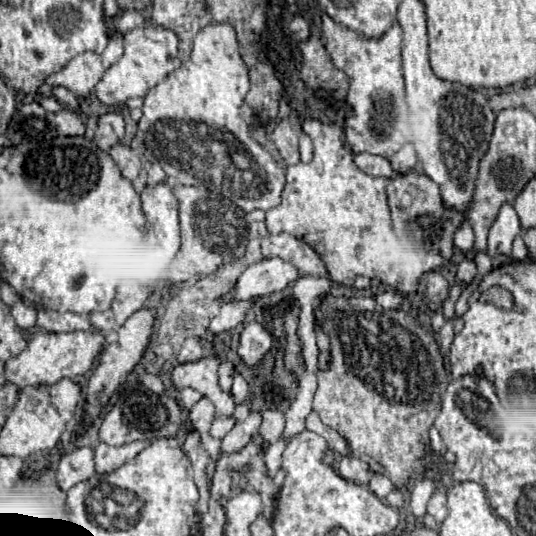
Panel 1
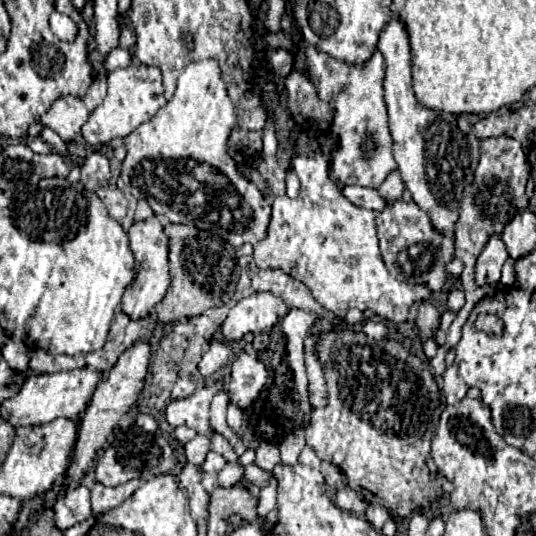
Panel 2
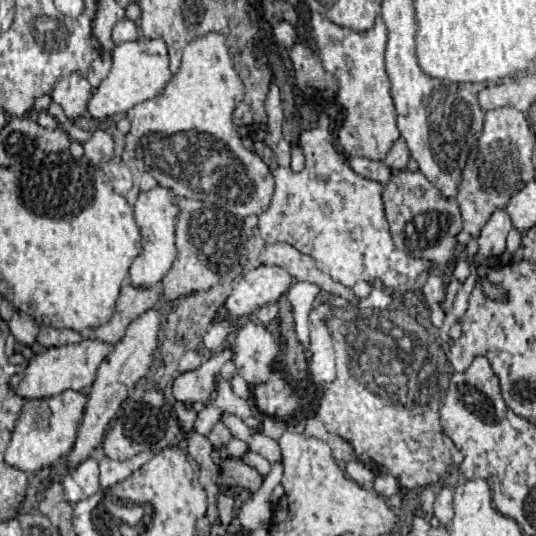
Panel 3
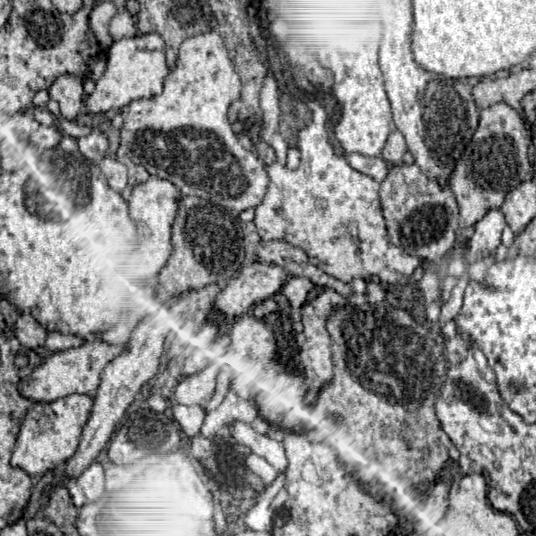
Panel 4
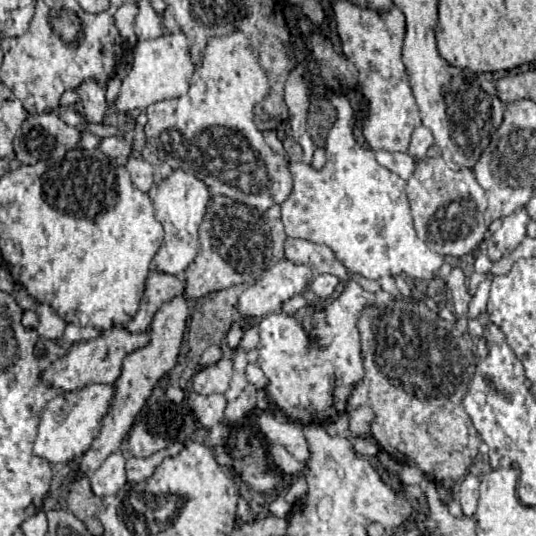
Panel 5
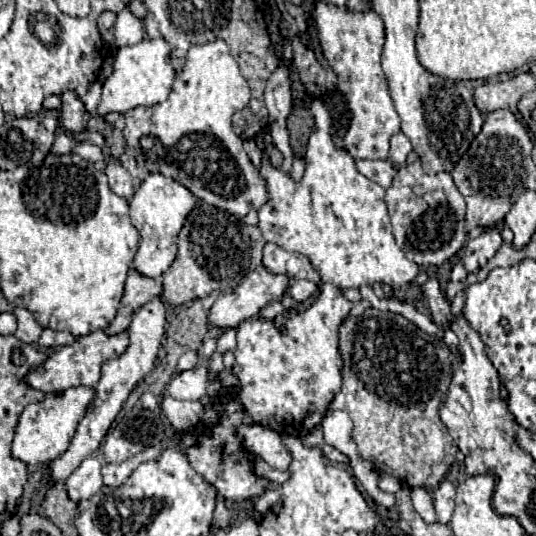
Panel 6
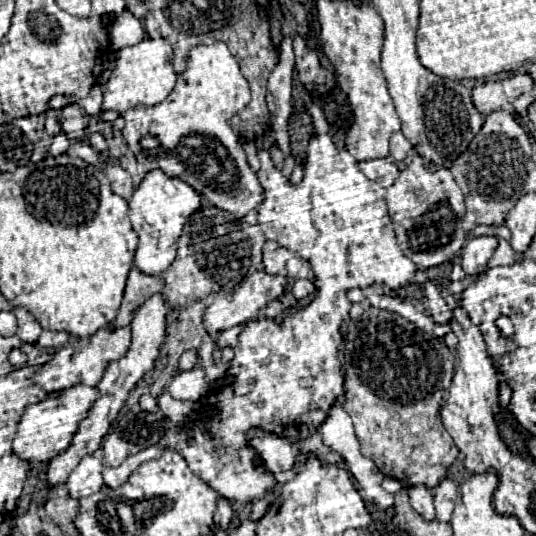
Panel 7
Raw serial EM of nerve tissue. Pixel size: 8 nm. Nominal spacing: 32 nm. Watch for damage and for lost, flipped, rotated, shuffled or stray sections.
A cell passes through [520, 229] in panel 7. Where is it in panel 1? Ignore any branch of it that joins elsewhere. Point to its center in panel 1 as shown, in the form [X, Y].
[532, 206]

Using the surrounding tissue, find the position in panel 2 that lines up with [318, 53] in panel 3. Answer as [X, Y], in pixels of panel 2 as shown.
[314, 81]

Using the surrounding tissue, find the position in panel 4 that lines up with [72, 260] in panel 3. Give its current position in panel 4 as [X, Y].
[77, 264]

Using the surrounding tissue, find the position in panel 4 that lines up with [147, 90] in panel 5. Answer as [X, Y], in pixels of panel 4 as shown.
[122, 91]

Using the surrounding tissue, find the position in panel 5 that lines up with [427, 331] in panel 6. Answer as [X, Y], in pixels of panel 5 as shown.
[450, 323]

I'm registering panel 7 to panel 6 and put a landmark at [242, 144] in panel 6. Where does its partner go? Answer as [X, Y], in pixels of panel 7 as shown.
[242, 144]

